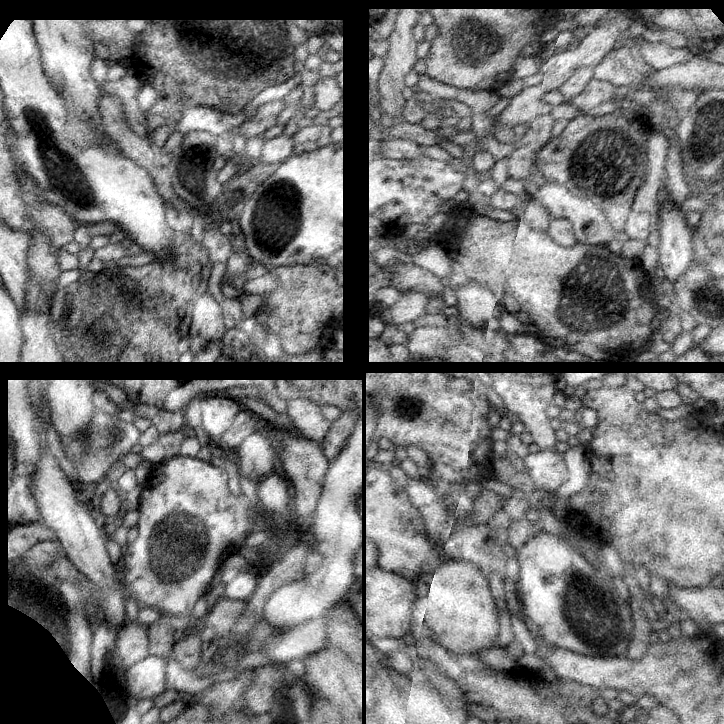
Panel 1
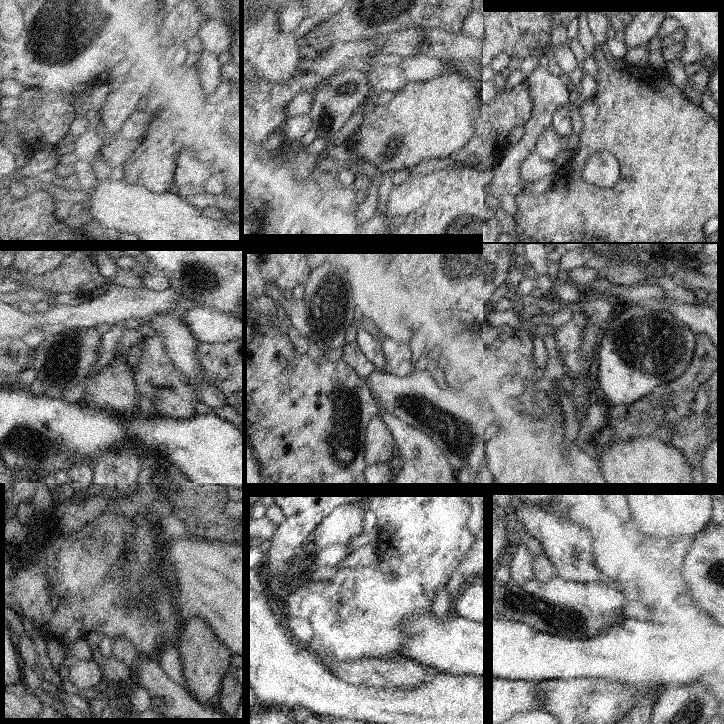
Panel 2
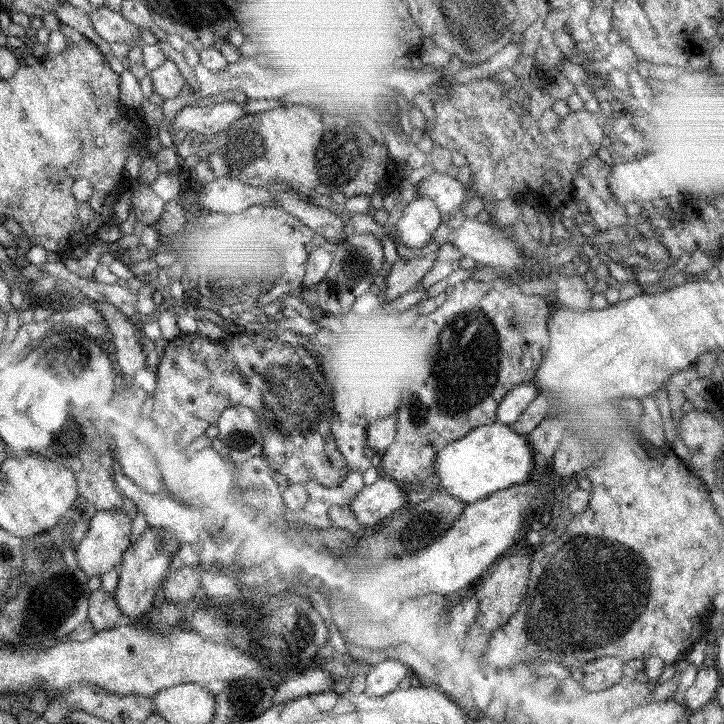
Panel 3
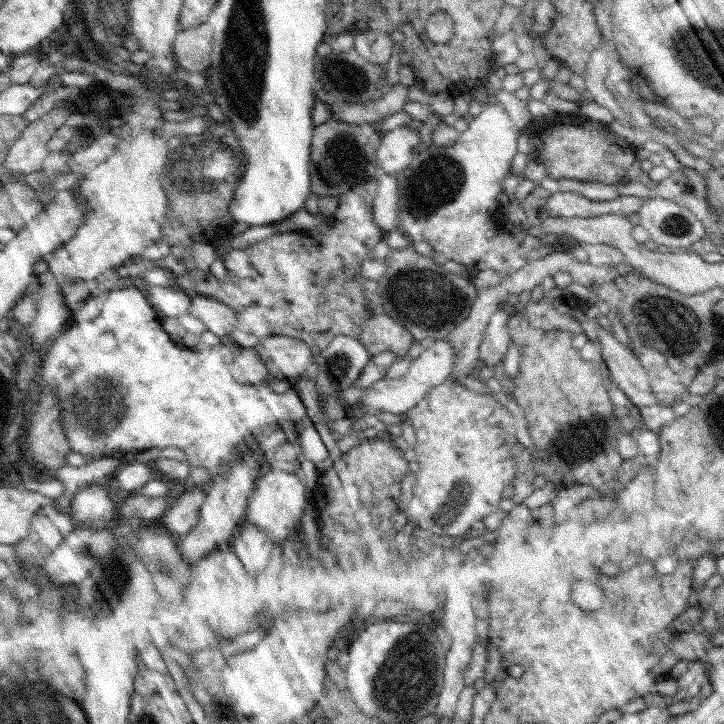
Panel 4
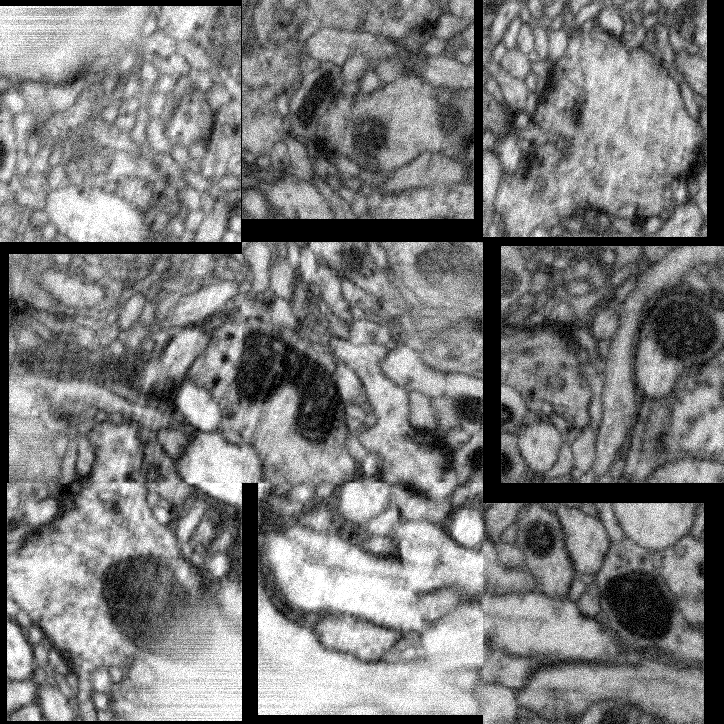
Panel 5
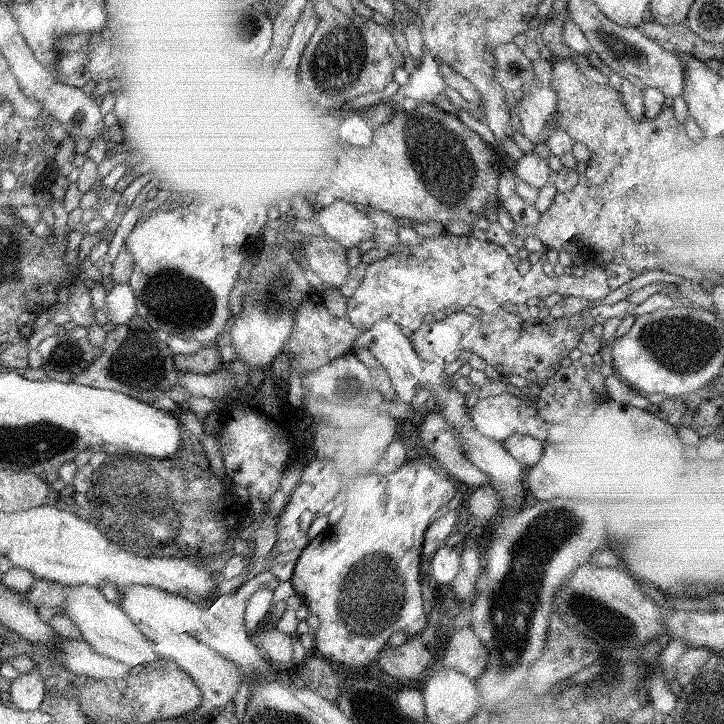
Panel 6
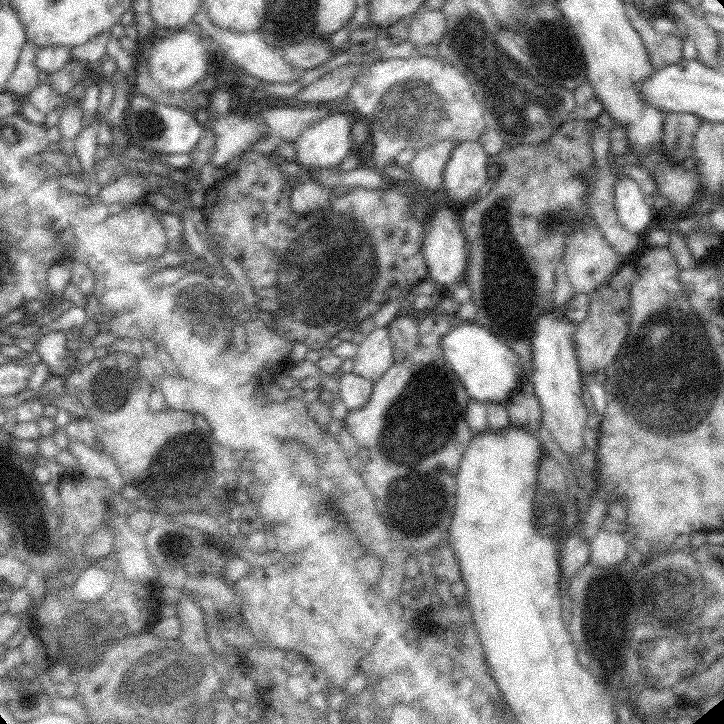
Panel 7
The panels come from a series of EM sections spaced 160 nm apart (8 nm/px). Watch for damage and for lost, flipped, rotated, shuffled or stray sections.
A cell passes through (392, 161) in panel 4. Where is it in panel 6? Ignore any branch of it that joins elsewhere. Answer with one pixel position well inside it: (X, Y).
(120, 301)

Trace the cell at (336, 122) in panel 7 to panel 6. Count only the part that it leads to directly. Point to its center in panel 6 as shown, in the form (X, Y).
(500, 416)

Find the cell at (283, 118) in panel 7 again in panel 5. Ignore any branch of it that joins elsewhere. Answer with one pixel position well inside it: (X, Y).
(504, 511)

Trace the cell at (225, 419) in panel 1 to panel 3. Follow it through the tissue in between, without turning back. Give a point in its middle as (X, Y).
(371, 505)

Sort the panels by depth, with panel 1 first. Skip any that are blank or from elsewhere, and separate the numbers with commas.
1, 6, 4, 2, 5, 3, 7

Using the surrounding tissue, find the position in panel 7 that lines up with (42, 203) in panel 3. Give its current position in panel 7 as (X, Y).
(24, 213)

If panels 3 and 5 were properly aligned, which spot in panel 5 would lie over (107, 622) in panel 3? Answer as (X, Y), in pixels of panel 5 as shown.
(582, 622)

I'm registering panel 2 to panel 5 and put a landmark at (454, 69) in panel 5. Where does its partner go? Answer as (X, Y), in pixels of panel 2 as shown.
(489, 87)

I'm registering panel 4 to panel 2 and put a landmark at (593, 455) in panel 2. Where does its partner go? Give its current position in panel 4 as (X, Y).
(290, 630)

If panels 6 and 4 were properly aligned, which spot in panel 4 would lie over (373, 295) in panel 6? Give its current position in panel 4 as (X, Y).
(429, 383)

